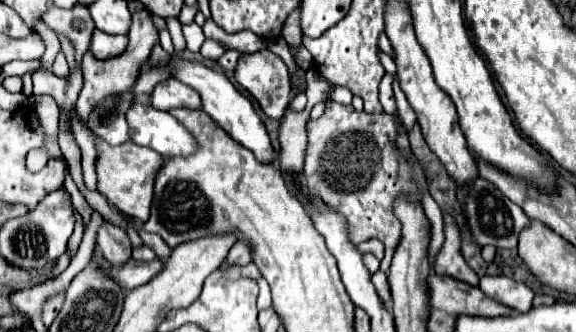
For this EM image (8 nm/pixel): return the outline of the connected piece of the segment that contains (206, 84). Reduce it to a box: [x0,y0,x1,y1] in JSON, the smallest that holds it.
[170,54,276,164]

